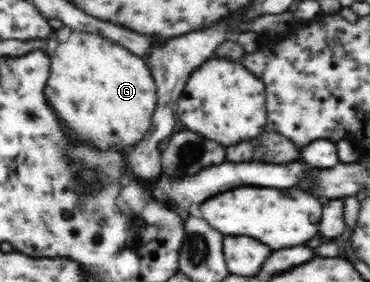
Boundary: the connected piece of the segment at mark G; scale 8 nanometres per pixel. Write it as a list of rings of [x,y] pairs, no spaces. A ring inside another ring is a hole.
[[[71,29],[69,38],[60,42],[50,55],[51,74],[44,87],[45,98],[55,115],[67,126],[69,136],[77,142],[89,142],[97,148],[129,148],[137,144],[150,130],[151,114],[157,106],[157,86],[149,66],[139,55],[105,38],[100,32],[81,32]]]

